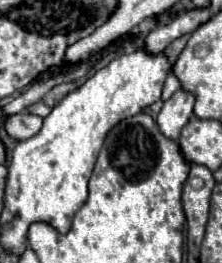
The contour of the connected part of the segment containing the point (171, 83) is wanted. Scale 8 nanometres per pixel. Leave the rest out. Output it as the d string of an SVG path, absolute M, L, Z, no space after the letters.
M169 73L167 79L165 79L165 85L163 85L163 101L167 101L179 87L181 87L179 79L177 79L173 73Z

